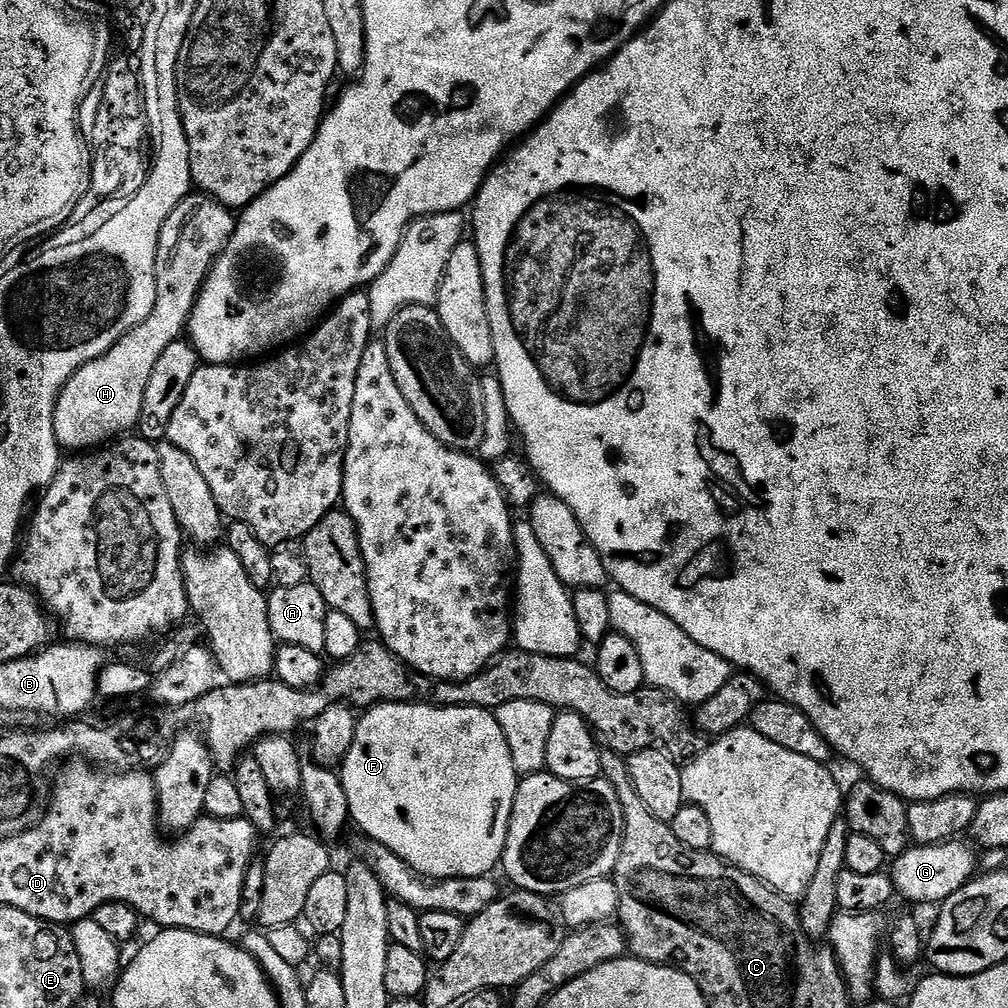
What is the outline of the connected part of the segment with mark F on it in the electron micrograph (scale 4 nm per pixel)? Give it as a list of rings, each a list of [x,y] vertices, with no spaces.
[[[377,704],[376,707],[367,709],[359,717],[356,733],[354,734],[354,742],[350,746],[350,750],[346,754],[342,765],[342,779],[344,789],[346,790],[346,798],[350,802],[350,820],[353,825],[357,824],[362,831],[368,835],[369,841],[386,846],[394,854],[398,854],[398,858],[402,858],[408,865],[420,873],[425,878],[432,880],[445,880],[446,878],[474,878],[475,876],[489,875],[493,870],[492,867],[499,865],[504,858],[504,847],[506,846],[506,838],[508,837],[508,827],[510,826],[510,814],[514,810],[514,798],[516,797],[516,786],[518,783],[518,773],[514,766],[514,758],[510,758],[510,746],[506,742],[506,734],[502,734],[502,726],[498,726],[495,715],[486,708],[438,708],[430,704]]]

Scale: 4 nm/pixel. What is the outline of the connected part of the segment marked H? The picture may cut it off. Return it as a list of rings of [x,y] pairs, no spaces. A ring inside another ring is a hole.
[[[190,194],[166,218],[158,238],[158,254],[156,255],[156,301],[154,310],[150,310],[150,318],[146,318],[138,326],[134,326],[106,354],[94,358],[94,362],[86,362],[68,379],[66,386],[56,399],[56,409],[52,415],[56,443],[61,449],[76,454],[81,450],[95,450],[137,427],[142,414],[142,398],[146,398],[146,385],[150,382],[150,374],[154,374],[154,365],[162,358],[166,346],[185,335],[188,319],[192,316],[192,308],[200,296],[200,288],[208,276],[208,272],[216,260],[224,252],[225,246],[236,229],[237,217],[225,206],[210,196]]]

